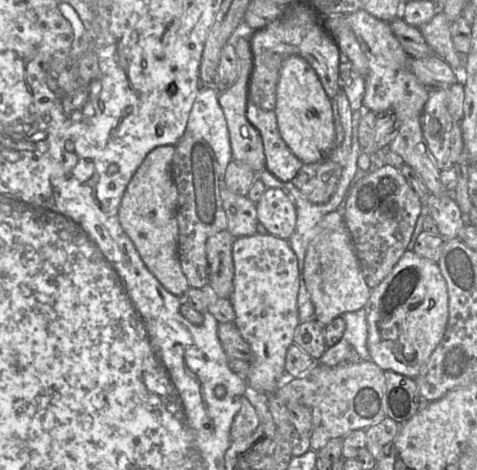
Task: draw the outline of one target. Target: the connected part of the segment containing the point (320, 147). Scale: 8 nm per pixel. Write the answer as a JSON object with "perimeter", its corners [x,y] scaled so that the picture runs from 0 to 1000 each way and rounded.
{"perimeter":[[[625,117],[604,119],[589,138],[574,238],[591,296],[637,349],[669,345],[692,328],[702,300],[694,211],[660,149]]]}

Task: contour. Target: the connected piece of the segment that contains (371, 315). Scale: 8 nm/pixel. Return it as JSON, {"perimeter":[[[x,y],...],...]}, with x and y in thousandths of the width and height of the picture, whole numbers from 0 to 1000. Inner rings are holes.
{"perimeter":[[[853,532],[813,587],[778,617],[763,657],[771,689],[769,738],[778,768],[805,789],[824,789],[868,806],[925,726],[939,685],[937,611],[916,560]]]}

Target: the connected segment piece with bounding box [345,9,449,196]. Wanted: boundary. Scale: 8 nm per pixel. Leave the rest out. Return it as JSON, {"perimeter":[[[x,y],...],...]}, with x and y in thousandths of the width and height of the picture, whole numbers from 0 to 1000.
{"perimeter":[[[761,19],[723,30],[723,40],[744,72],[771,136],[761,230],[786,243],[809,234],[824,236],[832,253],[832,287],[813,311],[818,323],[834,330],[845,347],[881,372],[906,415],[941,411],[922,385],[922,362],[897,326],[887,294],[881,255],[899,206],[899,187],[864,153],[862,121],[824,72],[816,47],[797,43]]]}

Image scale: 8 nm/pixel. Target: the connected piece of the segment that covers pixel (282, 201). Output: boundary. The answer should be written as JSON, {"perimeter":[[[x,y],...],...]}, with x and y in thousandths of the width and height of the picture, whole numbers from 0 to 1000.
{"perimeter":[[[558,400],[537,432],[541,472],[574,502],[604,511],[614,498],[623,451],[610,419],[591,402]]]}

